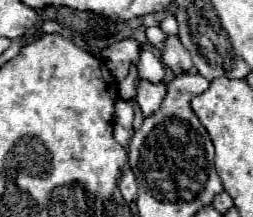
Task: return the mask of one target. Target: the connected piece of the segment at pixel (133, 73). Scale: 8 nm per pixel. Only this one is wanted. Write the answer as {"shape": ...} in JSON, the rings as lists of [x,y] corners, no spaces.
{"shape":[[[136,60],[130,64],[130,72],[128,76],[118,84],[118,94],[122,100],[128,100],[128,98],[134,98],[136,96],[136,78],[138,78],[138,68],[136,68]]]}

